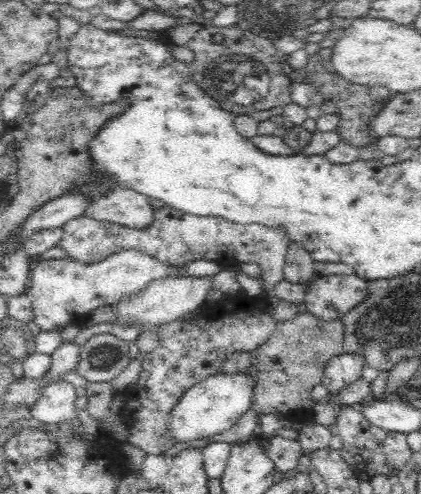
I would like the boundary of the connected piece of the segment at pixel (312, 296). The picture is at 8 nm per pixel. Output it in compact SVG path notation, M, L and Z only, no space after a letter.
M355 275L316 276L306 288L307 311L322 319L342 319L368 296L366 279Z

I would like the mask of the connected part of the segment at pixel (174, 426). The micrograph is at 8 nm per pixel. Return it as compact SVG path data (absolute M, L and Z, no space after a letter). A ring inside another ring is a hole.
M252 370L239 373L220 373L208 376L188 388L168 418L168 431L179 442L196 440L211 434L220 434L232 428L251 407L256 379Z

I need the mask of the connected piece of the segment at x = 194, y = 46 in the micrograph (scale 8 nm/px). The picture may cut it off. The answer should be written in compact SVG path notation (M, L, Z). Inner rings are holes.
M240 23L219 27L207 24L190 39L186 46L192 51L193 60L188 63L189 78L200 90L213 98L222 110L235 116L252 114L252 110L270 110L276 106L288 106L292 103L292 84L289 75L282 71L279 50L269 38L251 33Z

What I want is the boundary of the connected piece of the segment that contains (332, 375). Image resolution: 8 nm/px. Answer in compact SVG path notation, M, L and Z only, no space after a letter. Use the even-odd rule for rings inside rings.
M343 352L327 362L321 382L326 385L328 393L338 392L363 378L364 365L362 353Z

